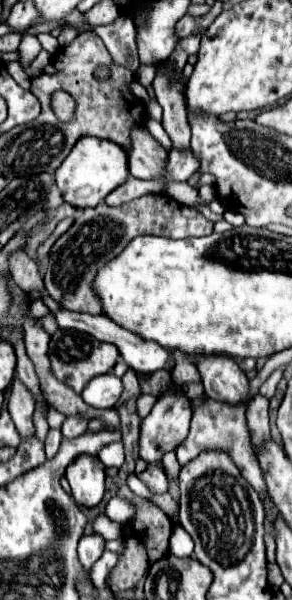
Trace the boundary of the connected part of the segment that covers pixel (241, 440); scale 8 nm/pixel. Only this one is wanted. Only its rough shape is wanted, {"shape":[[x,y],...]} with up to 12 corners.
{"shape":[[211,398],[193,410],[175,450],[185,466],[203,450],[225,450],[267,496],[245,422],[245,402]]}

